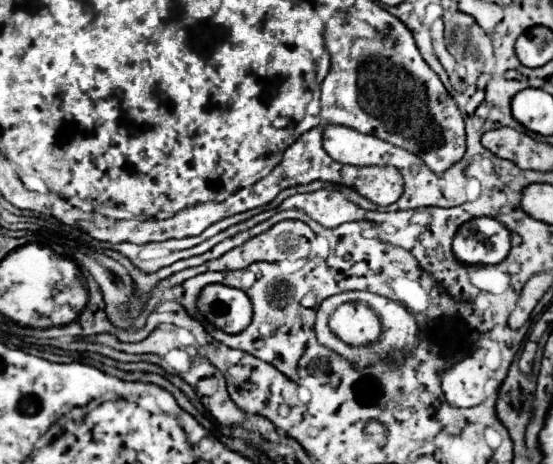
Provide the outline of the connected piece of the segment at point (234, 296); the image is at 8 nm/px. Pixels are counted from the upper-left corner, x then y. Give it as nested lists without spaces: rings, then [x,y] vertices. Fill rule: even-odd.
[[[222,284],[206,286],[200,294],[198,308],[206,316],[206,320],[228,334],[246,330],[254,314],[254,306],[242,290]]]

